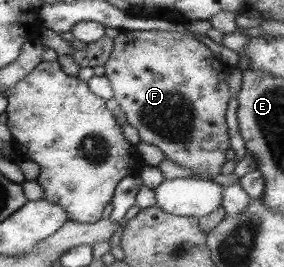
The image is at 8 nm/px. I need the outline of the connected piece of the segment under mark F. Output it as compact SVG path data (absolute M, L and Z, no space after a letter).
M121 30L117 37L113 38L113 51L108 57L107 63L103 66L104 76L108 79L113 96L111 97L118 107L124 112L125 122L136 129L138 132L139 141L142 143L149 143L155 145L160 149L164 158L178 164L184 168L190 168L192 177L209 177L222 173L221 166L224 163L224 151L228 149L228 135L226 135L226 123L224 123L224 111L226 111L226 103L228 103L228 87L226 87L226 73L230 71L226 69L220 61L214 59L214 55L210 53L210 49L206 49L204 45L193 37L190 32L179 33L178 31L131 31Z

